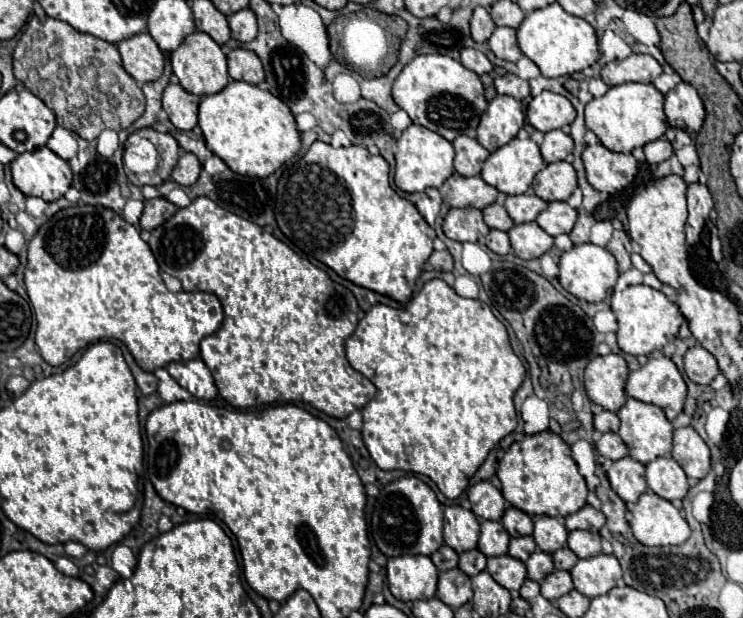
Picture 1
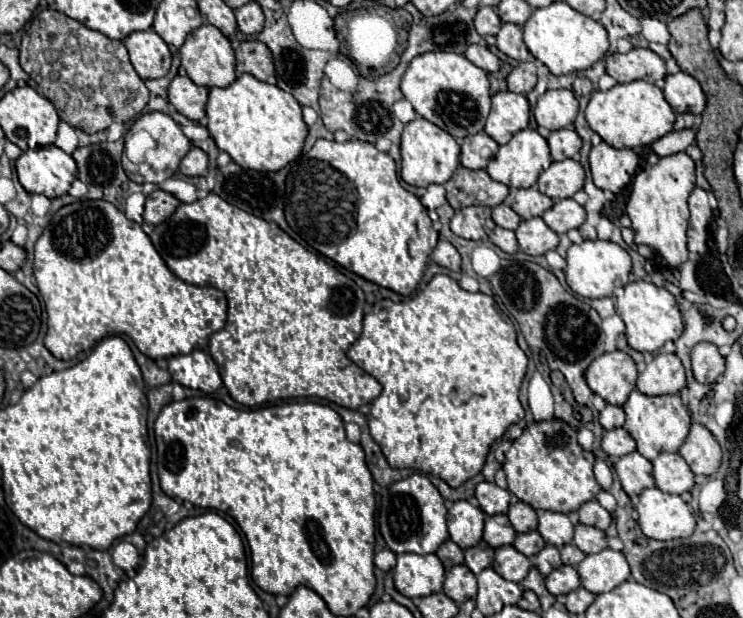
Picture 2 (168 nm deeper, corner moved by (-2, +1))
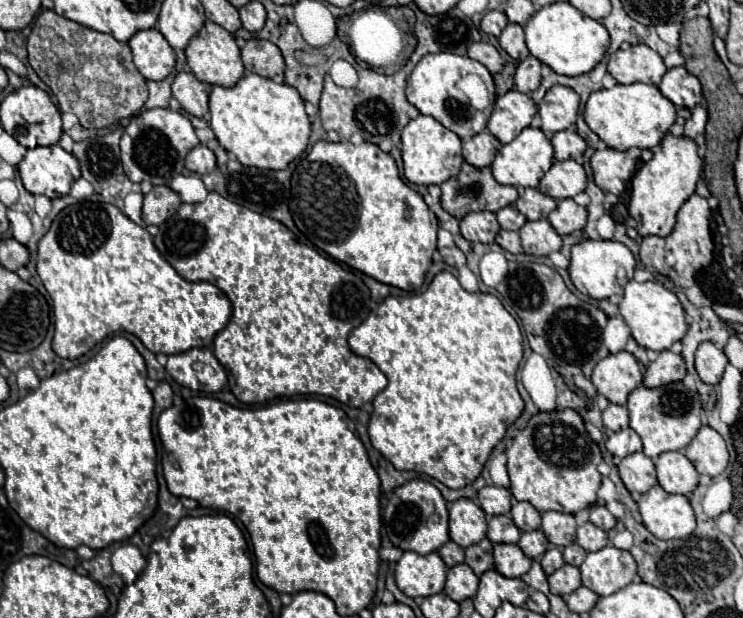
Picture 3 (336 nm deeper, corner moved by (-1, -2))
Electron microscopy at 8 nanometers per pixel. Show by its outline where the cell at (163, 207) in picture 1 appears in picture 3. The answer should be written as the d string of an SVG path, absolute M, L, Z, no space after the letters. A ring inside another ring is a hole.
M167 185L153 187L143 199L143 221L145 225L161 225L181 205L181 199Z

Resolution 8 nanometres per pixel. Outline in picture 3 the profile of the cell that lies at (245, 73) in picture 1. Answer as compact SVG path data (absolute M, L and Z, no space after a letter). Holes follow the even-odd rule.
M249 39L241 49L241 57L247 73L257 73L271 79L285 71L285 61L279 47L265 39Z

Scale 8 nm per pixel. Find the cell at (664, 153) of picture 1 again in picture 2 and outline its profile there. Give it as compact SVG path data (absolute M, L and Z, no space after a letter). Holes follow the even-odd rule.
M684 128L684 130L672 130L666 136L662 136L660 140L656 140L652 144L652 150L658 156L666 156L666 154L676 154L678 150L686 150L696 138L696 130L692 128Z

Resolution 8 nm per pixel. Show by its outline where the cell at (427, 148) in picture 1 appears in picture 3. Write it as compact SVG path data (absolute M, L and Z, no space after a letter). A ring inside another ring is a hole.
M419 115L407 123L401 133L401 153L405 179L413 185L441 185L443 181L455 177L463 163L459 137L427 115Z

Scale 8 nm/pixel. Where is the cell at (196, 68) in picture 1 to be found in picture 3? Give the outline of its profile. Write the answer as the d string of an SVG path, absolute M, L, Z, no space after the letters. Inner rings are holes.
M207 21L199 33L189 41L189 45L185 47L185 57L187 57L187 65L191 69L191 73L205 83L211 85L221 85L221 87L233 87L241 77L243 77L243 63L241 63L241 55L239 55L239 47L235 43L235 37L225 31L223 27Z

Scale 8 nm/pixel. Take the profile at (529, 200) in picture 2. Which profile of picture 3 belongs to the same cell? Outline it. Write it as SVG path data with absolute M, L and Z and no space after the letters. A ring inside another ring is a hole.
M521 189L519 197L515 201L515 207L527 217L527 221L537 221L537 219L545 219L555 207L555 199L543 195L539 189Z

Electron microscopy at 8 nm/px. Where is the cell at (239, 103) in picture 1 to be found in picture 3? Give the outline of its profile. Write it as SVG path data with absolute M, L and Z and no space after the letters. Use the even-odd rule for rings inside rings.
M255 73L243 75L239 83L229 89L215 85L209 95L209 113L209 125L219 145L249 167L285 169L309 143L311 123L297 89L285 83L277 85Z

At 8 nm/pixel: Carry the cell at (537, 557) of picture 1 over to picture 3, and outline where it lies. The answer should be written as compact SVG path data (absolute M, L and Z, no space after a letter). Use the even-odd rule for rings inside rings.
M549 547L543 557L541 557L541 567L545 571L545 575L551 575L553 571L557 571L559 567L563 567L563 555L561 555L561 549L559 547Z

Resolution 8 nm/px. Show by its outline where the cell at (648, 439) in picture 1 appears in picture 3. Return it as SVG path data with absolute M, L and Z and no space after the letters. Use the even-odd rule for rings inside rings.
M679 383L661 389L647 389L639 385L627 401L629 425L643 441L643 453L657 459L665 451L681 451L697 435L701 427L701 401L697 395L689 395Z

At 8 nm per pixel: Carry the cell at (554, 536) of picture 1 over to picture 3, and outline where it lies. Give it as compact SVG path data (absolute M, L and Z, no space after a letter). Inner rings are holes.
M545 511L541 513L543 525L541 531L545 533L547 541L557 545L557 547L567 547L575 541L575 519L573 515L567 513L557 513L557 511Z

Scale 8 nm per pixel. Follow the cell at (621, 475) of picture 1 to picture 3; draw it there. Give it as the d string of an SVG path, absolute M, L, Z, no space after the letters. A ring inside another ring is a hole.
M633 453L621 459L619 475L629 493L645 493L657 485L653 461L645 453Z

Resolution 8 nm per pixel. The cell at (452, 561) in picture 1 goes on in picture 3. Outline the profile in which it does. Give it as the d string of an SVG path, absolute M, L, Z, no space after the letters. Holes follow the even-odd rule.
M447 541L437 553L439 553L439 557L445 561L447 567L453 567L453 565L457 565L457 563L463 563L463 553L465 553L465 549L459 547L459 545L453 543L453 541Z

